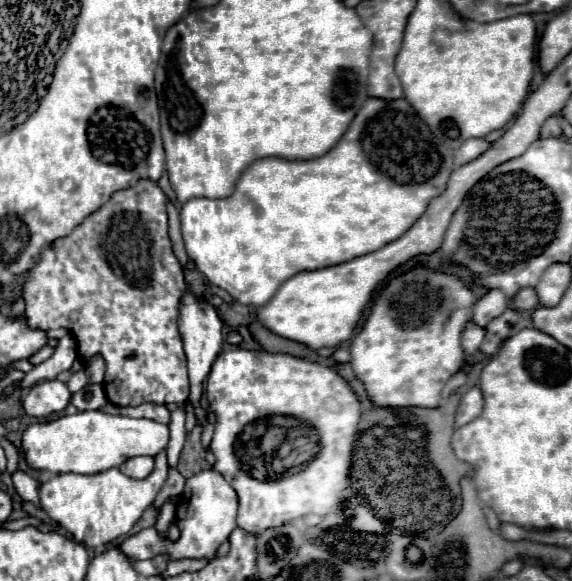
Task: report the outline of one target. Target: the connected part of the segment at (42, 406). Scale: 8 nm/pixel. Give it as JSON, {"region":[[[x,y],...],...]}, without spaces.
{"region":[[[46,380],[36,384],[26,400],[24,400],[24,412],[34,418],[48,418],[54,412],[62,412],[70,404],[72,392],[68,386],[60,380]]]}

